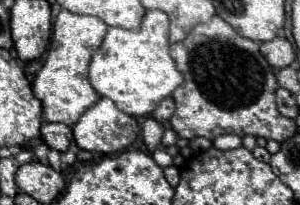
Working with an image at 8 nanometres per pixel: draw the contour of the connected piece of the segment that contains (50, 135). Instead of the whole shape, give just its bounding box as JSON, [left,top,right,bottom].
[42,123,72,153]

